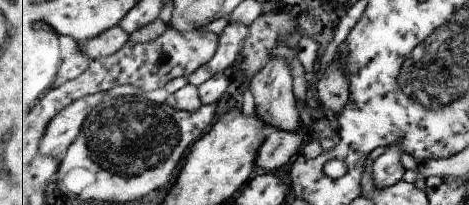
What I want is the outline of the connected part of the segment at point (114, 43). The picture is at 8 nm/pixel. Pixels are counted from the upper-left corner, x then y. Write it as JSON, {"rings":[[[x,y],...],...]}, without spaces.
{"rings":[[[118,25],[106,30],[102,34],[98,34],[96,38],[90,38],[86,42],[77,43],[77,49],[82,50],[88,58],[96,60],[100,57],[116,54],[118,50],[126,46],[128,41],[130,41],[130,34]]]}

